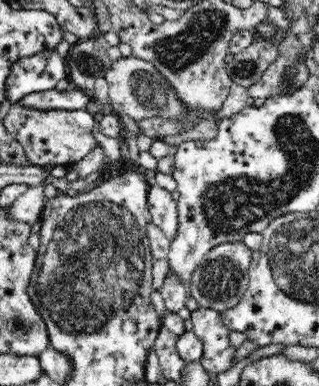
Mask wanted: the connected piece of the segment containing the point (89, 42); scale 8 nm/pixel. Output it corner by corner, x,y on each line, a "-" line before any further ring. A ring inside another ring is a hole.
96,34
92,38
79,40
78,43
71,45
69,48
69,56
65,61
68,70
67,79
71,83
71,87
91,93
97,78
105,77
112,66
111,58
108,56
108,50
111,46
106,42
105,38

